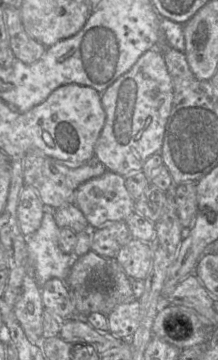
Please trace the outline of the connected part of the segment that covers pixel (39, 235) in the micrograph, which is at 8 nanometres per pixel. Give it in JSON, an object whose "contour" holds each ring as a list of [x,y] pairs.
{"contour":[[[45,207],[40,227],[27,237],[28,267],[40,288],[52,278],[66,283],[75,258],[59,248],[61,228],[56,224],[53,210]]]}

